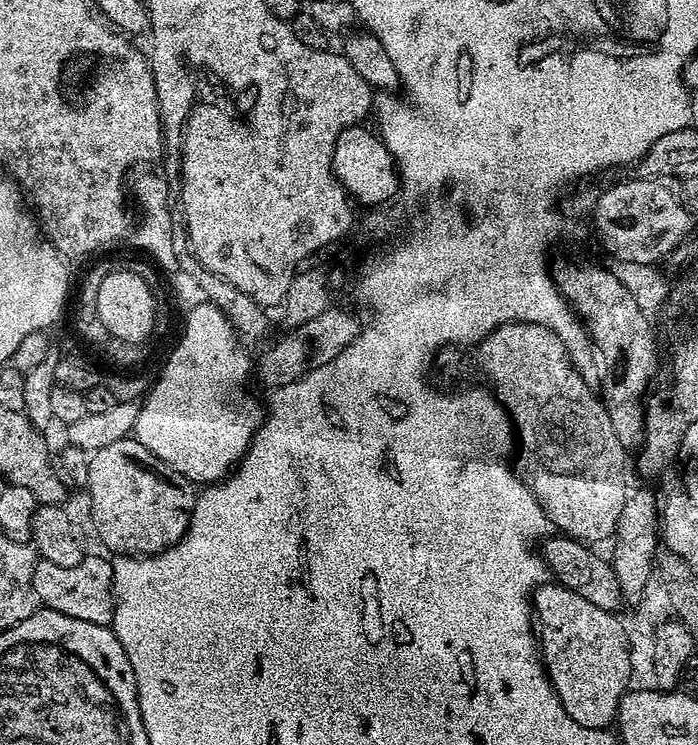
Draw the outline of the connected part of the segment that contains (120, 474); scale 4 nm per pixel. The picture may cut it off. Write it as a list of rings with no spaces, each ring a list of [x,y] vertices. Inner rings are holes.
[[[134,438],[119,440],[102,450],[91,453],[89,480],[86,487],[88,500],[92,503],[92,520],[100,540],[116,556],[155,556],[173,548],[186,534],[198,495],[197,485],[187,480],[178,470],[166,466],[146,446]]]

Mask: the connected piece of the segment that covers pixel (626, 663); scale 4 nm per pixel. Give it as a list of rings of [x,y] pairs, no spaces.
[[[545,582],[534,593],[534,620],[538,625],[538,647],[548,681],[560,699],[560,705],[578,722],[578,726],[607,729],[616,719],[620,700],[629,691],[632,680],[632,652],[626,638],[624,620],[617,613],[601,610],[574,594],[574,590],[555,582]]]

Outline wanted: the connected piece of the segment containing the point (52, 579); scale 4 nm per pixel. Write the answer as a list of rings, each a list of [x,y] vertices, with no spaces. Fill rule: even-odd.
[[[88,554],[78,565],[56,566],[50,561],[37,559],[32,585],[41,605],[70,618],[82,618],[82,622],[111,625],[116,602],[112,594],[112,560]]]

